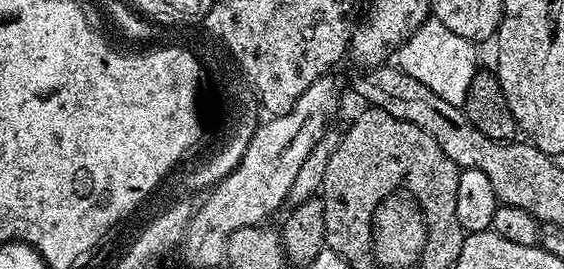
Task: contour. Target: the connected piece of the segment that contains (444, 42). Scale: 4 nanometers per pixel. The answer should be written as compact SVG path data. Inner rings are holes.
M430 18L399 47L396 64L404 73L428 86L444 100L460 106L465 103L471 82L478 71L475 50L475 45L468 39L451 32L441 21Z

